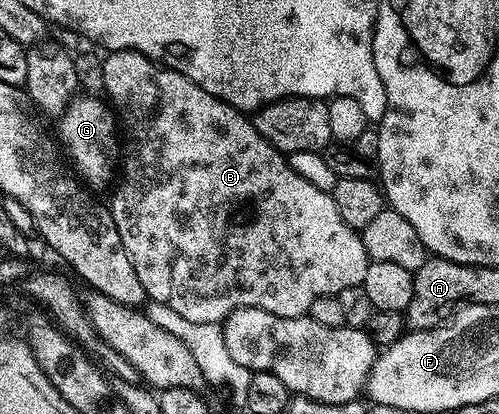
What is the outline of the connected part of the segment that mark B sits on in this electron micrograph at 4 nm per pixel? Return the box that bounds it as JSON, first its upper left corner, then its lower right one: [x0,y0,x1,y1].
[102,50,370,324]

